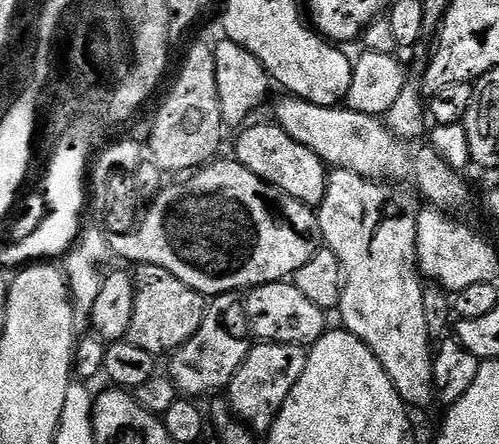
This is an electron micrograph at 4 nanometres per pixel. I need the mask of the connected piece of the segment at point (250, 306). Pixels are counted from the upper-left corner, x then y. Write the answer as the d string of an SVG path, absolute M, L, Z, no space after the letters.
M295 281L271 282L247 291L244 298L244 311L253 335L260 342L281 342L310 348L326 332L325 311L318 308L302 292L298 292Z

